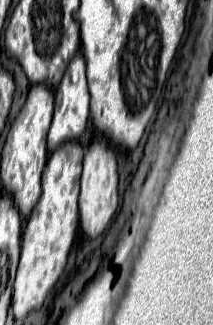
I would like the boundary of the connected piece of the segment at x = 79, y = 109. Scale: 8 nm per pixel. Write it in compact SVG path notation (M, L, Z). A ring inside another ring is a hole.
M82 53L70 61L58 89L52 127L48 133L48 151L58 149L66 141L78 139L88 125L90 93L86 83L86 63Z

